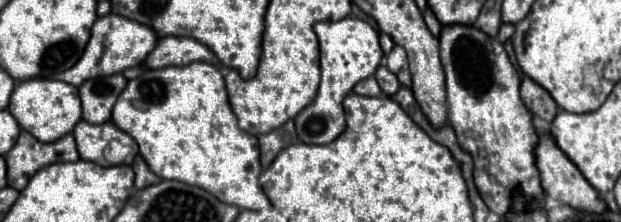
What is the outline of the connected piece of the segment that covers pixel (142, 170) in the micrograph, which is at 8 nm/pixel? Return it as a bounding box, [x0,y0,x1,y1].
[133,155,161,189]

